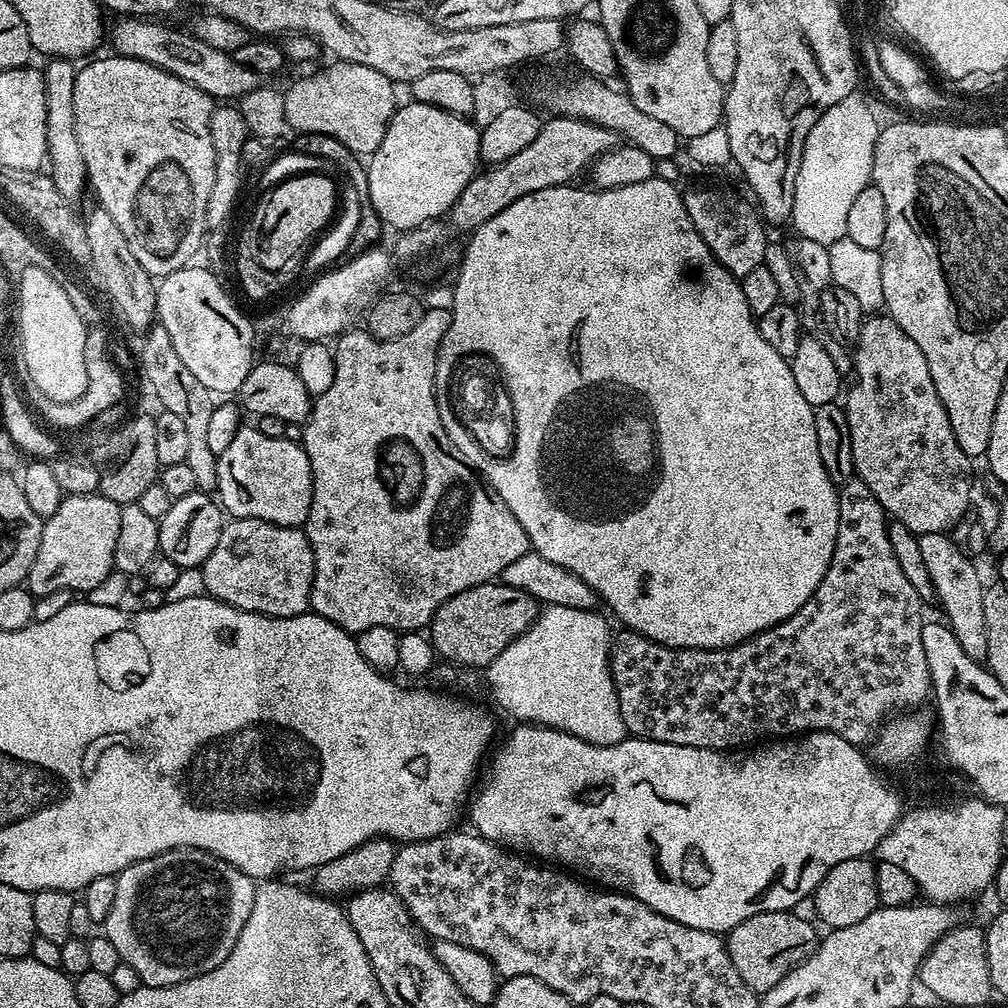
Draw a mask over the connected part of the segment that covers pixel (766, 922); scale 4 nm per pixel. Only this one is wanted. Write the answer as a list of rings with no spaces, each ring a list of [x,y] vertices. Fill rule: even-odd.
[[[792,910],[786,912],[763,912],[754,914],[754,918],[746,918],[738,926],[726,933],[726,943],[730,960],[734,962],[734,970],[750,990],[757,994],[769,992],[790,970],[794,970],[803,962],[818,945],[817,925],[811,920],[803,920]]]

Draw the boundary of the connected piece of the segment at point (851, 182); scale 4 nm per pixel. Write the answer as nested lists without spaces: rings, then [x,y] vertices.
[[[860,94],[834,102],[834,106],[814,122],[810,134],[806,134],[790,217],[790,224],[800,231],[803,239],[830,245],[847,237],[846,214],[850,214],[854,198],[872,184],[874,146],[880,129],[873,105],[867,104]]]

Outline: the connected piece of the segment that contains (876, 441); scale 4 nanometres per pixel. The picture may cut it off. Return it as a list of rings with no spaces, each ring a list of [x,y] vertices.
[[[887,314],[865,319],[854,346],[856,380],[844,398],[851,434],[855,475],[866,482],[889,517],[902,522],[916,535],[948,532],[964,516],[972,494],[972,458],[954,439],[949,415],[942,406],[922,350]]]

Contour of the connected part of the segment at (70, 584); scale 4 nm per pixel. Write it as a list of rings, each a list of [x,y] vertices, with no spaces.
[[[99,494],[65,496],[58,510],[44,520],[42,542],[38,542],[38,554],[28,571],[26,588],[36,598],[67,588],[73,594],[88,593],[114,571],[114,542],[118,542],[119,525],[120,505],[110,502],[110,498]]]

